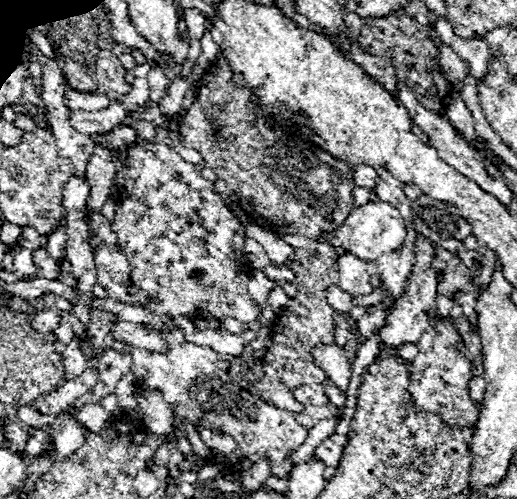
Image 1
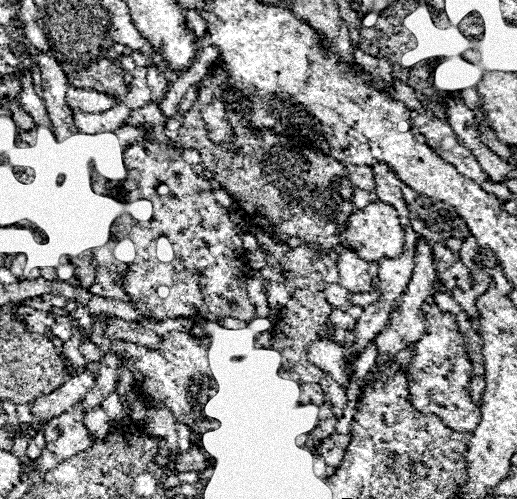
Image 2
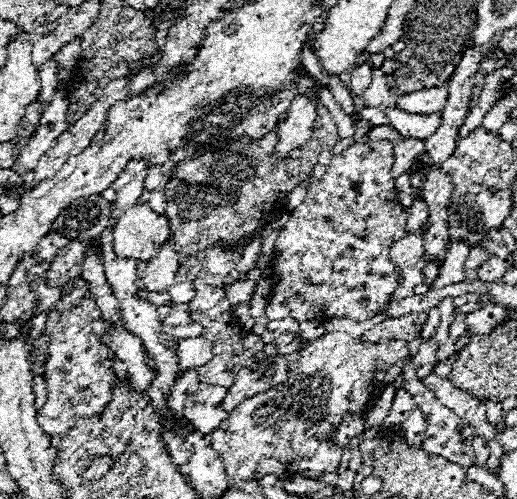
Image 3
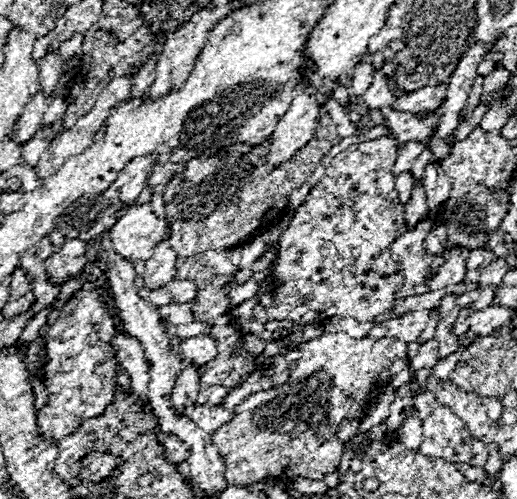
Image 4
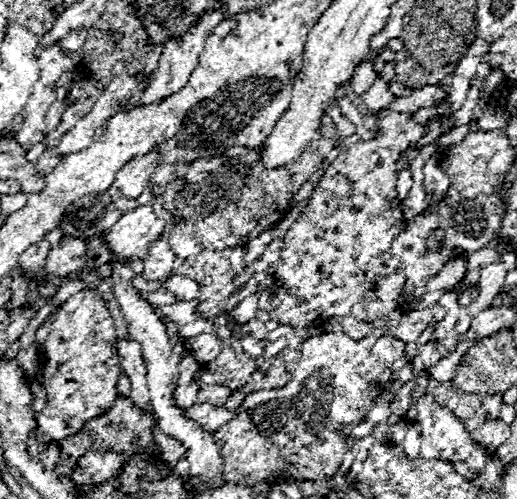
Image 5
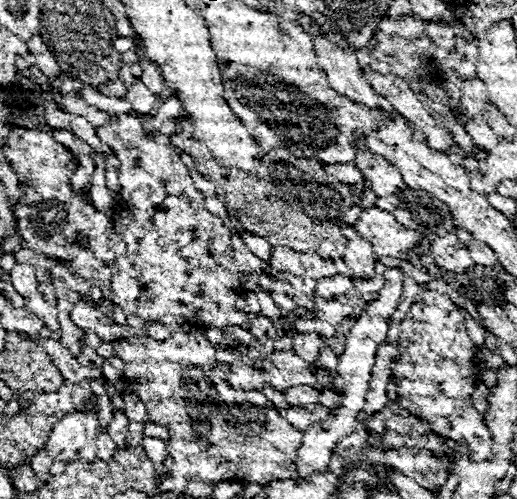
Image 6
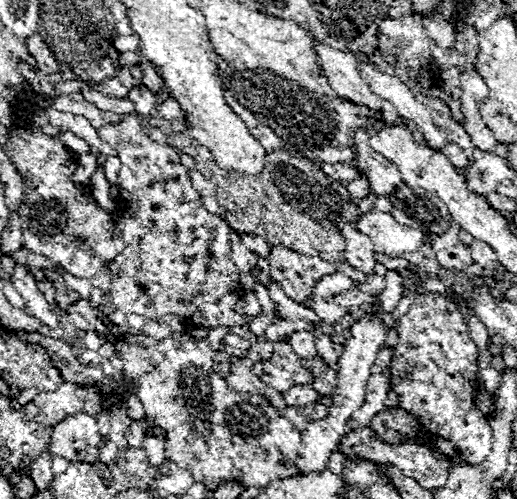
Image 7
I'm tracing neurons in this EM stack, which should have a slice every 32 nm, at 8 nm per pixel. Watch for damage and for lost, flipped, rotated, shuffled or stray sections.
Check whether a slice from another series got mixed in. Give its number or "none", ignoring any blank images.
none

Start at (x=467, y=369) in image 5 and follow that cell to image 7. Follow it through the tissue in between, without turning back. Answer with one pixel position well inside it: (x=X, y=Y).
(x=24, y=366)

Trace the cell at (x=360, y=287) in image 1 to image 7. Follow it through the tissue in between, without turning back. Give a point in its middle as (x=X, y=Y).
(x=360, y=254)

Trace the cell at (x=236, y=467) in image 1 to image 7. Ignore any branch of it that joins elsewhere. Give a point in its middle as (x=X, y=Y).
(x=214, y=434)

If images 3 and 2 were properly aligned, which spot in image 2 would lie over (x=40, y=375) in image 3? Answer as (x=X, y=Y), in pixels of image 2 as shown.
(x=476, y=375)

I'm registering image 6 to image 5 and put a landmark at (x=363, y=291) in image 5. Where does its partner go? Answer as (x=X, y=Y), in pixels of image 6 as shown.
(x=153, y=291)

